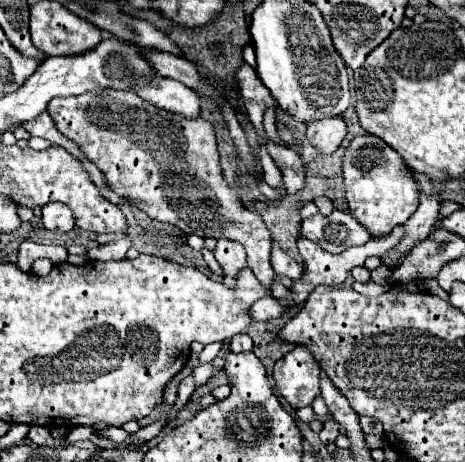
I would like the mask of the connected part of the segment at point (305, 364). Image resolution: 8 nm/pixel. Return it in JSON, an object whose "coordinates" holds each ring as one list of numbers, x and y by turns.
{"coordinates":[[295,345,293,351,289,351,287,355,283,355,275,367,273,367,273,379,275,379,275,385,279,389,279,393,287,399,287,403,293,407,293,409,299,409,299,407,305,407,305,405,311,405,311,401,319,395,319,363,315,361,315,357,309,353,309,349,305,349,303,345]]}

